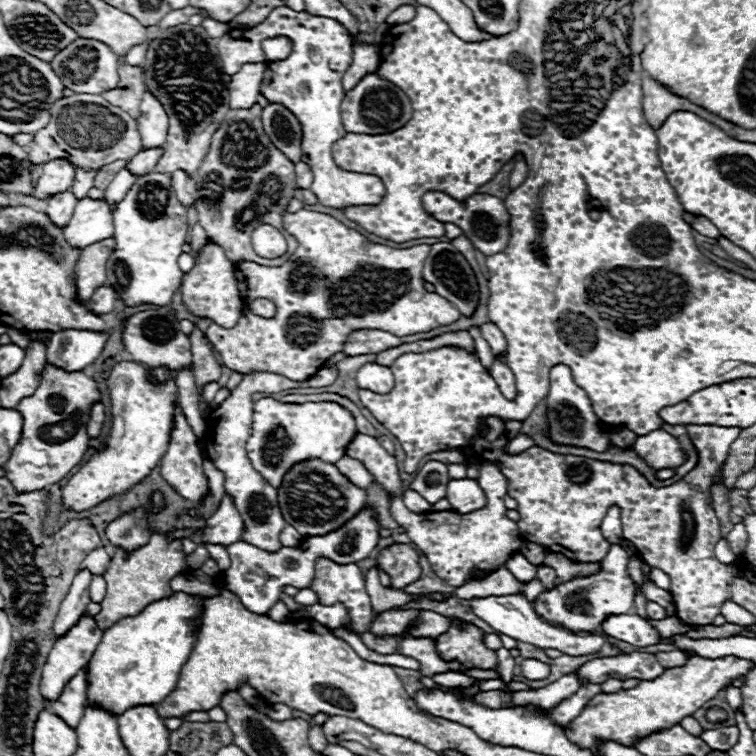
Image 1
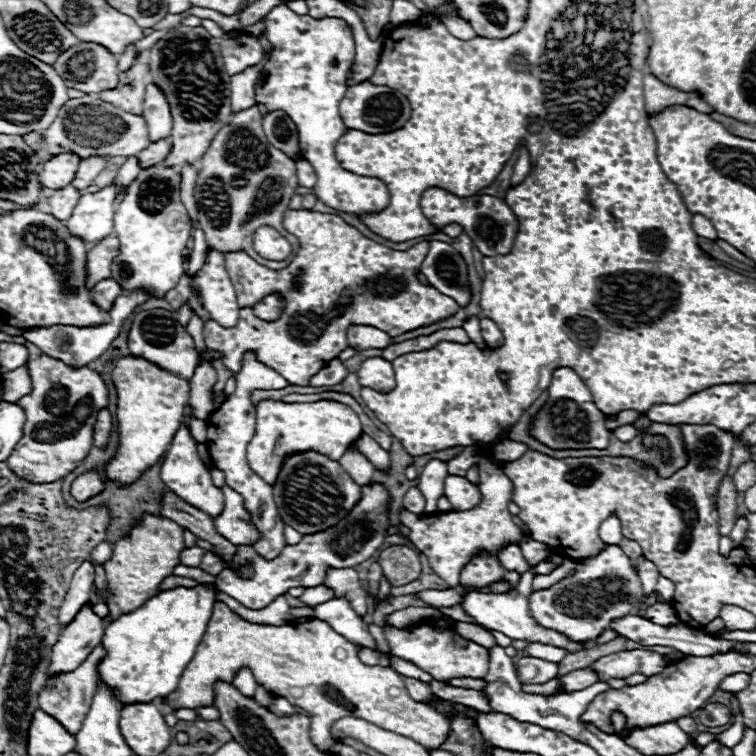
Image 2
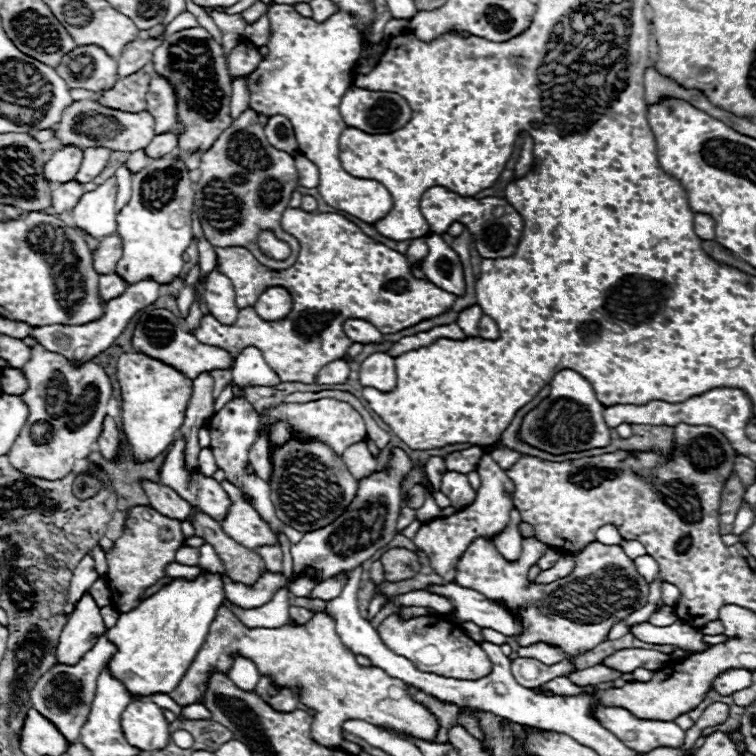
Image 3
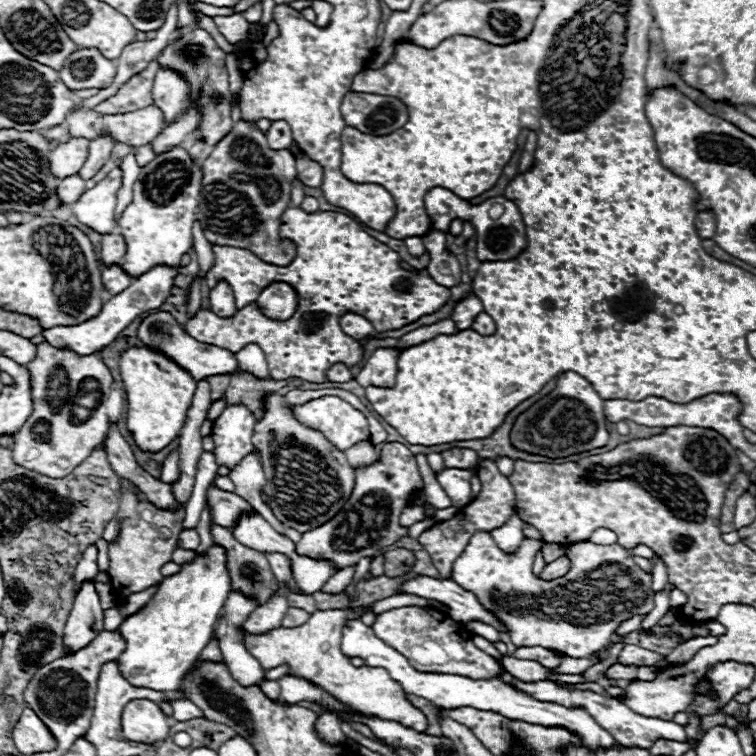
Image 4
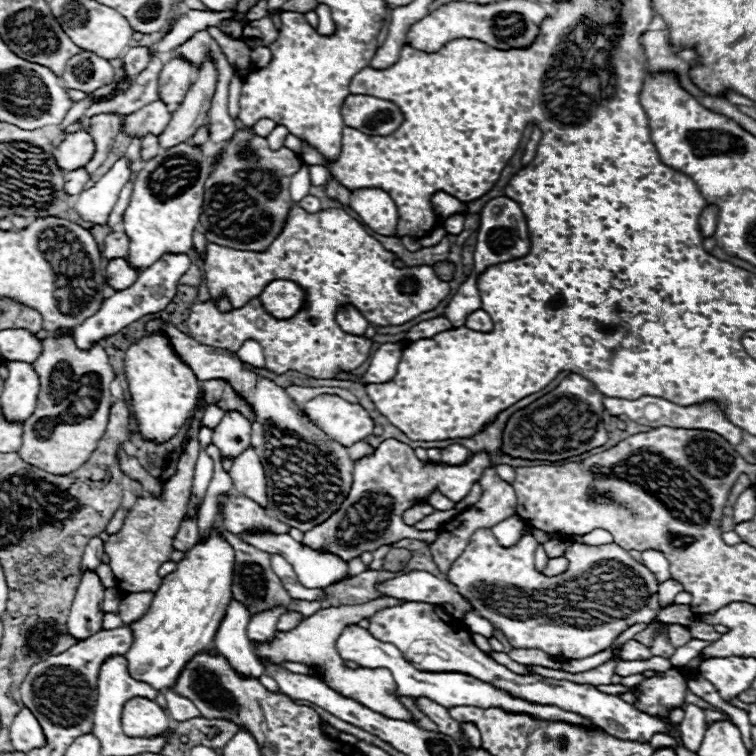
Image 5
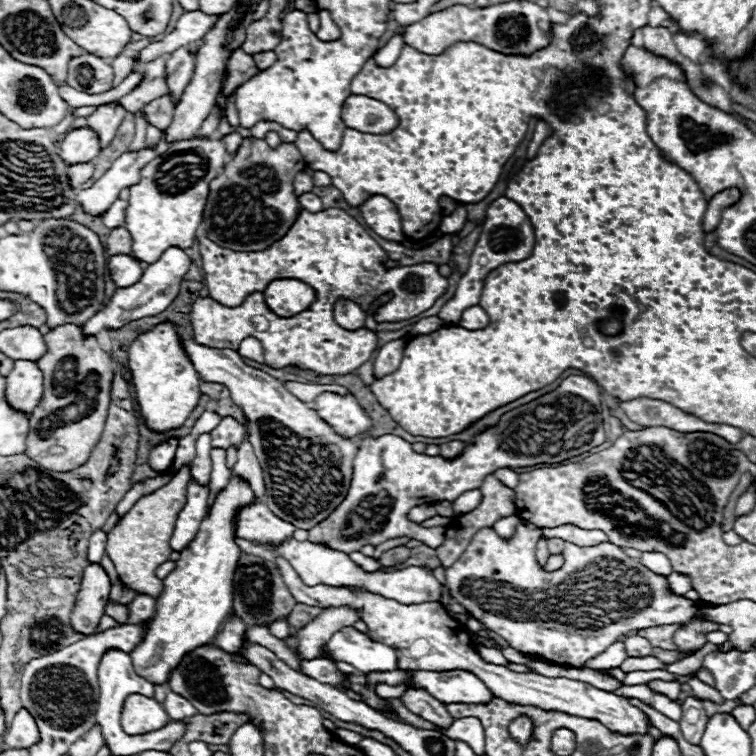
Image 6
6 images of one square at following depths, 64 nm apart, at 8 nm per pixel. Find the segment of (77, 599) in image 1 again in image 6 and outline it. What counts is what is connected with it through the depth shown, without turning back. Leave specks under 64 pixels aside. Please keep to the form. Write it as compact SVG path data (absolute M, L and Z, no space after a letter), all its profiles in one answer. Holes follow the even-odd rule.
M96 530L92 536L90 536L90 544L88 544L88 560L90 562L100 562L104 552L106 552L106 532L102 530Z

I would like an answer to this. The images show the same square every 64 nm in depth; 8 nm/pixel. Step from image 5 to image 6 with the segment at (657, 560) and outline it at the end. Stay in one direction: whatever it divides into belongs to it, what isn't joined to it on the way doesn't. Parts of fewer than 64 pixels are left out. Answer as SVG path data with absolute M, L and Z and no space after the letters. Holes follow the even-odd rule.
M644 552L640 556L640 564L644 564L648 570L652 570L654 574L660 574L660 576L670 576L672 574L670 560L666 556L662 556L660 552Z

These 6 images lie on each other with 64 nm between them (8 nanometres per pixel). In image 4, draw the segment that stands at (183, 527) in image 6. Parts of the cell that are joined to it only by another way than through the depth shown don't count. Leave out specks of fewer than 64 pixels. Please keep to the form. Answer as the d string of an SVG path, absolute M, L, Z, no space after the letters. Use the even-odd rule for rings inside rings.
M182 530L182 532L180 532L178 548L184 548L184 550L196 550L198 544L200 544L200 538L198 538L198 532L196 532L196 530Z

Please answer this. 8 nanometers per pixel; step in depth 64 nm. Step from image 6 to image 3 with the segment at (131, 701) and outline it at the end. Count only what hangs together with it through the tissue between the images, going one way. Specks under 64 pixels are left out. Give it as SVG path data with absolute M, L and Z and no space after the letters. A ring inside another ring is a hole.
M136 700L122 712L124 738L140 750L158 750L170 742L170 722L164 718L162 708L148 700Z

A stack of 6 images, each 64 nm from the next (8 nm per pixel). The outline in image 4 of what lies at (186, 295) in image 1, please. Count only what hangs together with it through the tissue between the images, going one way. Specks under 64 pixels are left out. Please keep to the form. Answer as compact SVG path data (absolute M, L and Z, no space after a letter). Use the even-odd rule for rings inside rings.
M220 282L214 290L210 290L210 308L216 310L218 316L234 316L236 304L234 304L234 294L226 282Z

